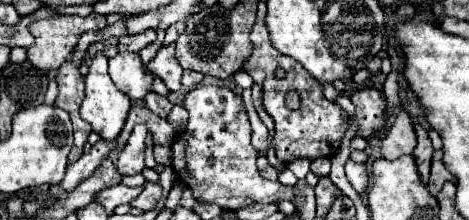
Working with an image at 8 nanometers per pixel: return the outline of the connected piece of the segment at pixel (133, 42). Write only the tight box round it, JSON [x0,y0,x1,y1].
[119,30,157,52]

